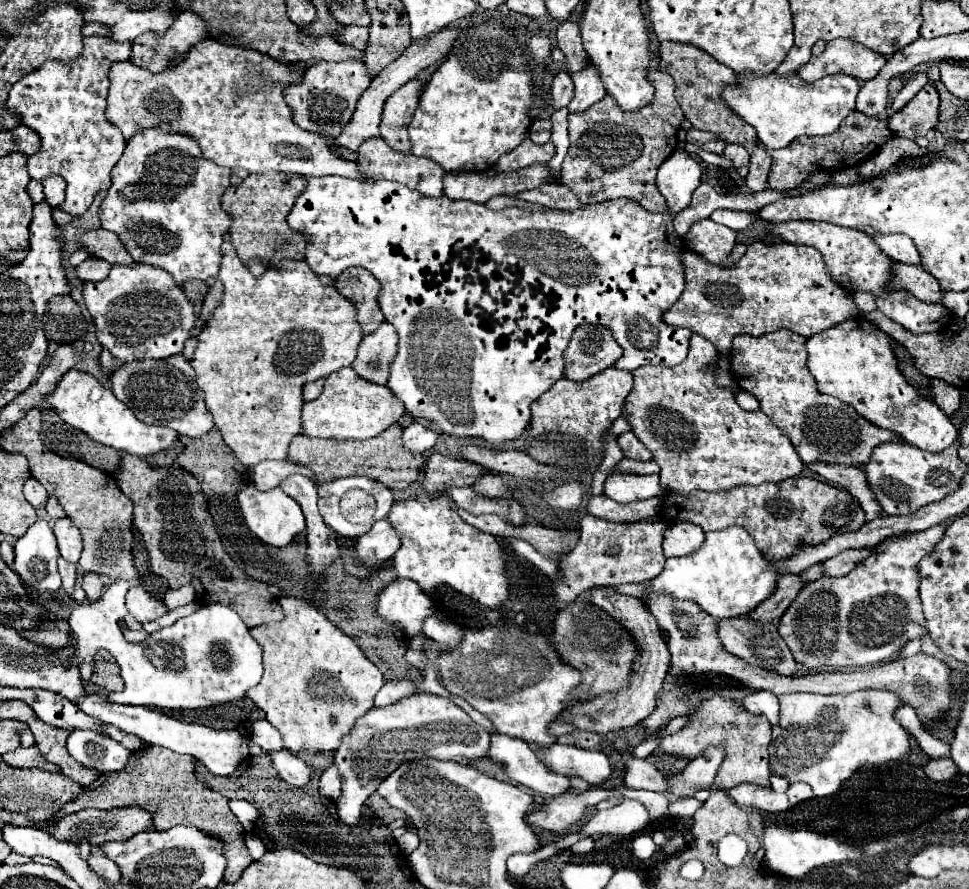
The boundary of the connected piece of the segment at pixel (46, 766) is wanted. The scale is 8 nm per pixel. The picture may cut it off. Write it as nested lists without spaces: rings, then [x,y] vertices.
[[[37,745],[19,747],[19,749],[15,749],[15,751],[9,751],[9,753],[3,755],[3,759],[5,759],[11,767],[37,767],[37,769],[51,771],[51,773],[59,771],[57,765],[53,765],[51,761],[47,761],[47,759],[39,753]]]

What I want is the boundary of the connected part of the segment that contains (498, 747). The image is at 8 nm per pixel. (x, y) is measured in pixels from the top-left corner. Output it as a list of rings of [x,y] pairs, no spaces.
[[[493,733],[489,759],[499,763],[513,781],[541,795],[559,795],[571,789],[569,779],[565,775],[547,771],[547,767],[537,759],[523,739],[511,739],[509,735]]]

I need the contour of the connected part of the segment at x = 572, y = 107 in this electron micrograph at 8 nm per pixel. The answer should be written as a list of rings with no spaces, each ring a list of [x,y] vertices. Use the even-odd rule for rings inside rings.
[[[589,65],[583,71],[577,71],[571,75],[573,83],[575,83],[575,97],[569,103],[569,111],[585,111],[589,109],[593,103],[601,101],[605,97],[605,89],[603,89],[603,81],[599,81],[599,71]]]

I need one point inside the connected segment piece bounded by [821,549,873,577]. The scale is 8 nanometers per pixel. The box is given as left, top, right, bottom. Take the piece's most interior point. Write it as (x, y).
(841, 565)

